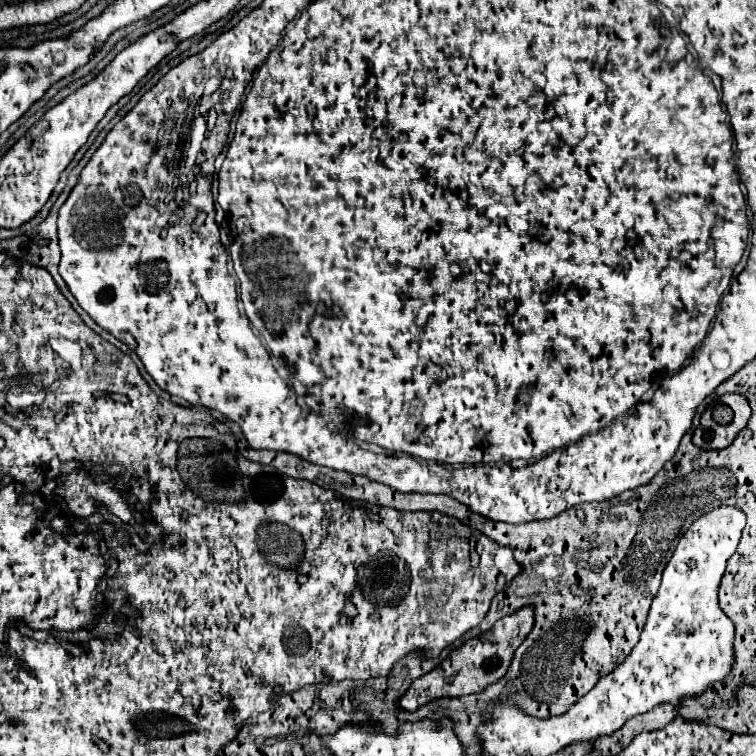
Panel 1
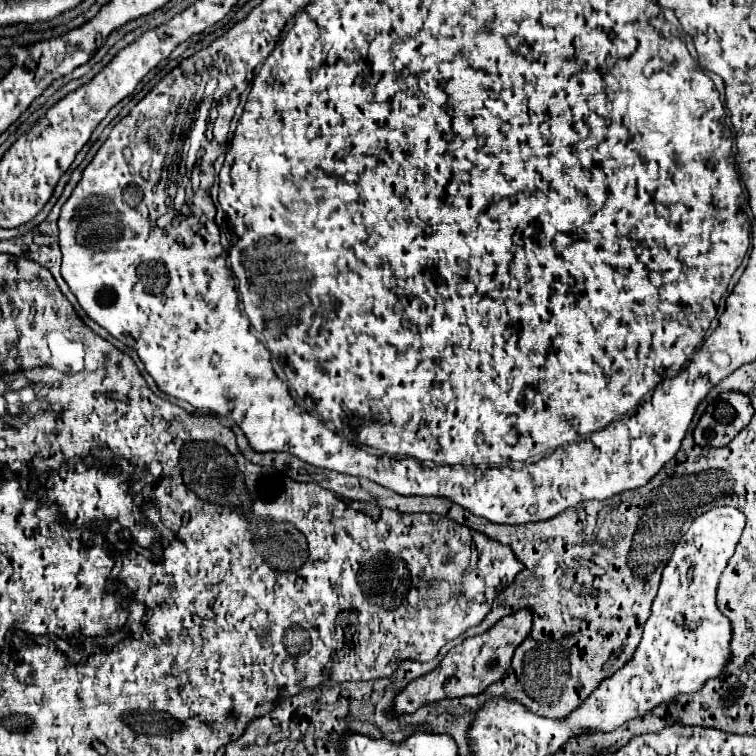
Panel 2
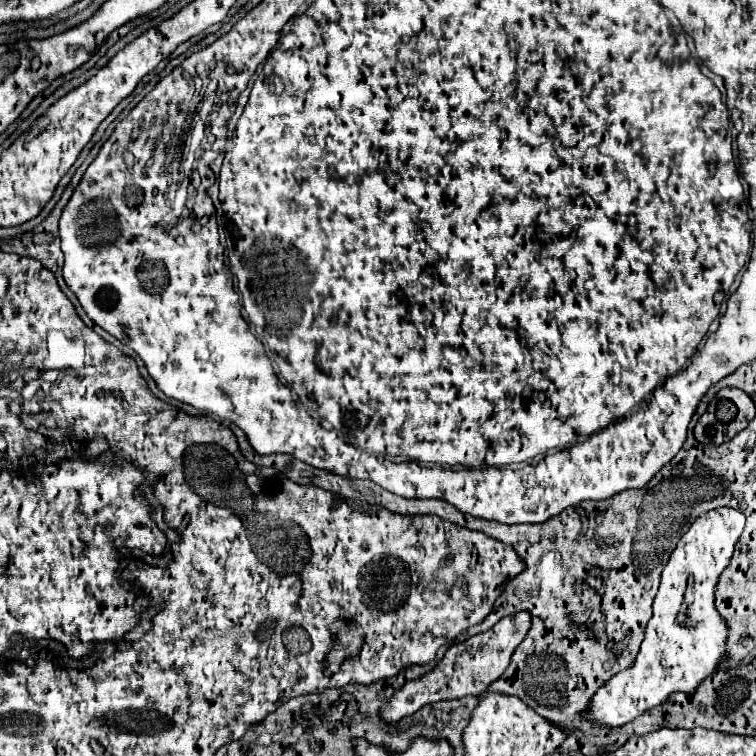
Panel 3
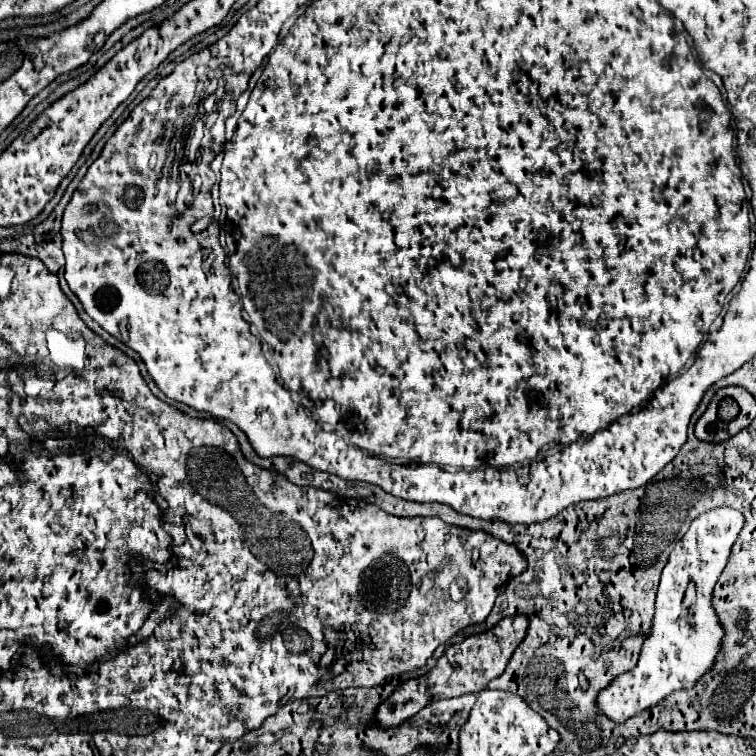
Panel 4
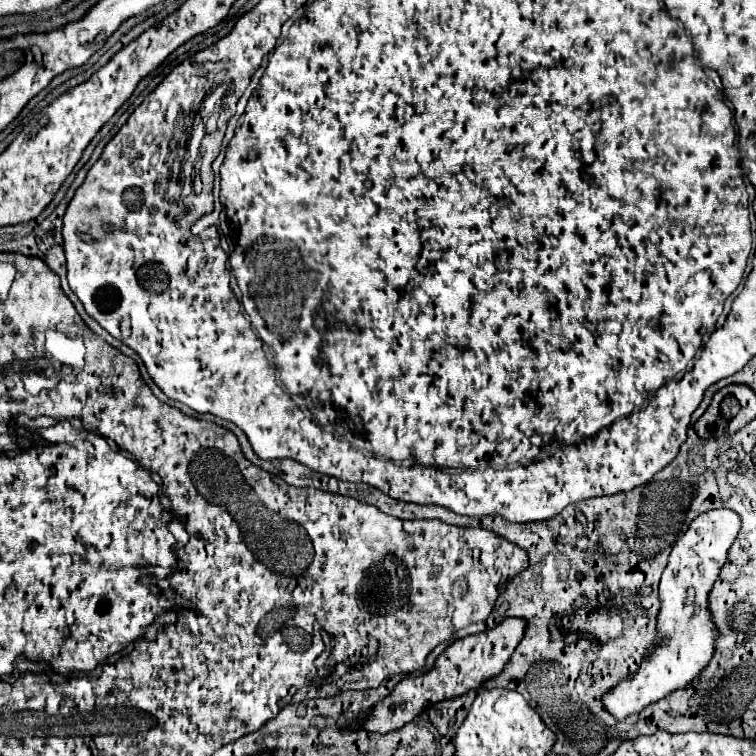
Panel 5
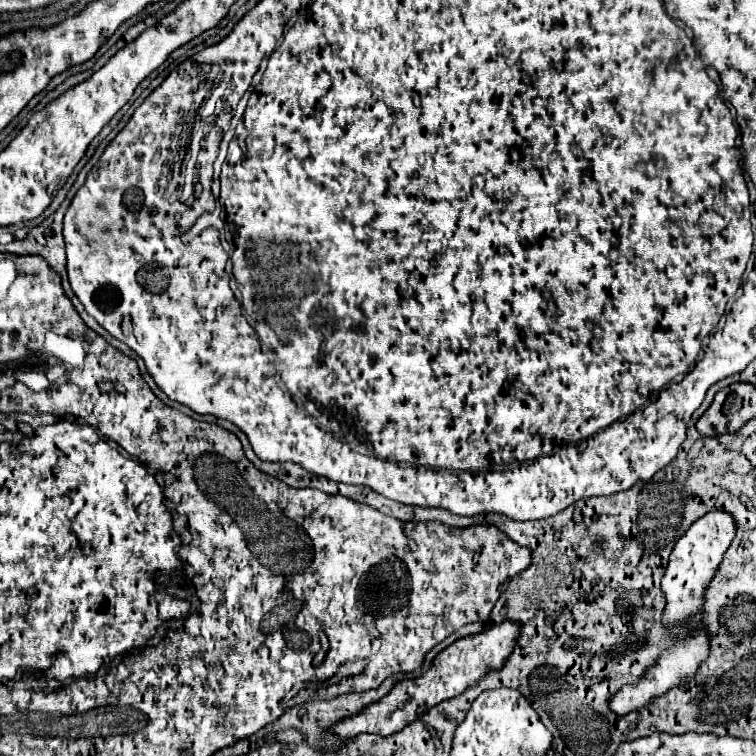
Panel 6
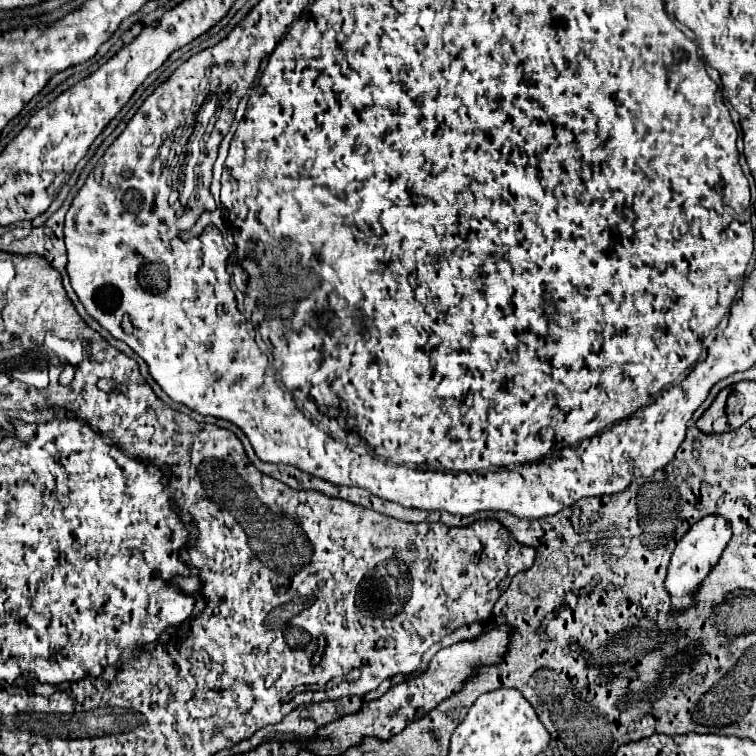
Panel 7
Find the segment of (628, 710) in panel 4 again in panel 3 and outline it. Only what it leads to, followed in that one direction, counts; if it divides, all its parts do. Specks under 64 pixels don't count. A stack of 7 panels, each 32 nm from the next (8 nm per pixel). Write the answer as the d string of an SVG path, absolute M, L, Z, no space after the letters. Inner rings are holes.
M716 508L692 522L662 570L654 616L648 622L636 664L606 682L590 700L590 710L582 718L610 728L622 726L644 710L658 706L658 702L666 702L672 692L692 692L700 680L716 672L726 650L728 628L714 606L714 588L742 530L744 514L734 508Z

